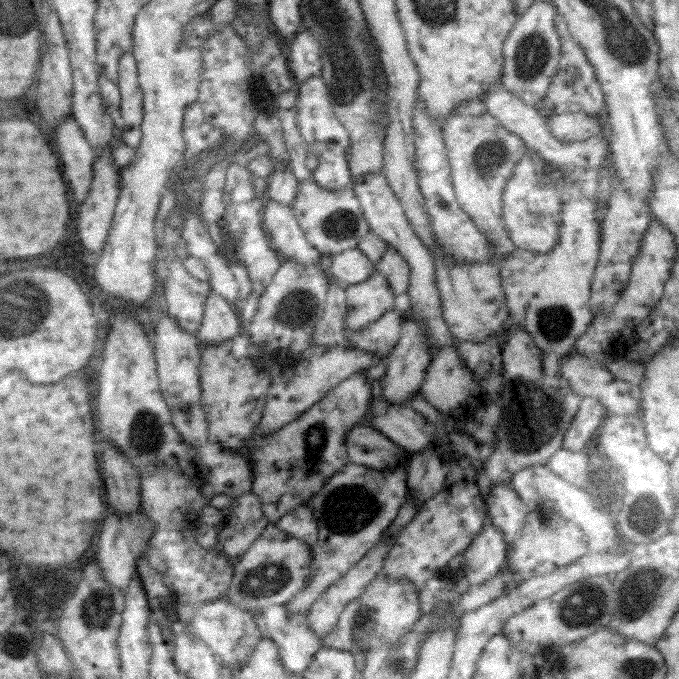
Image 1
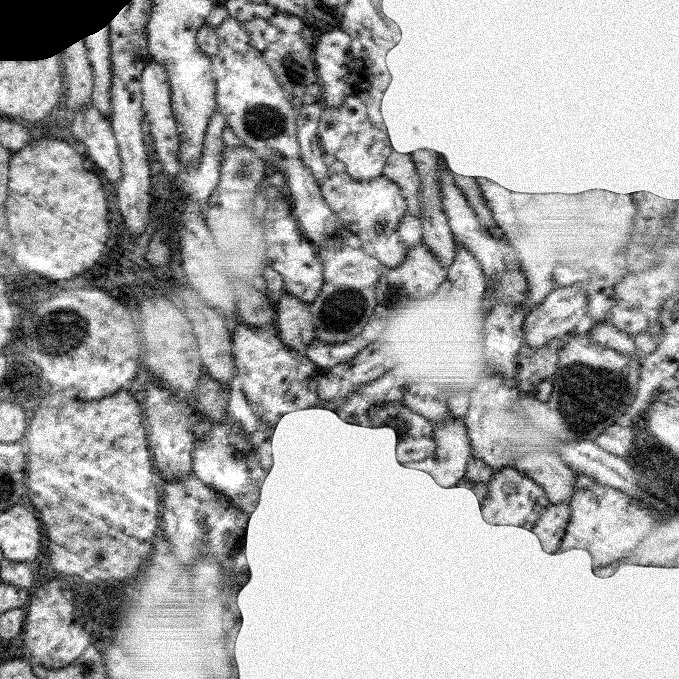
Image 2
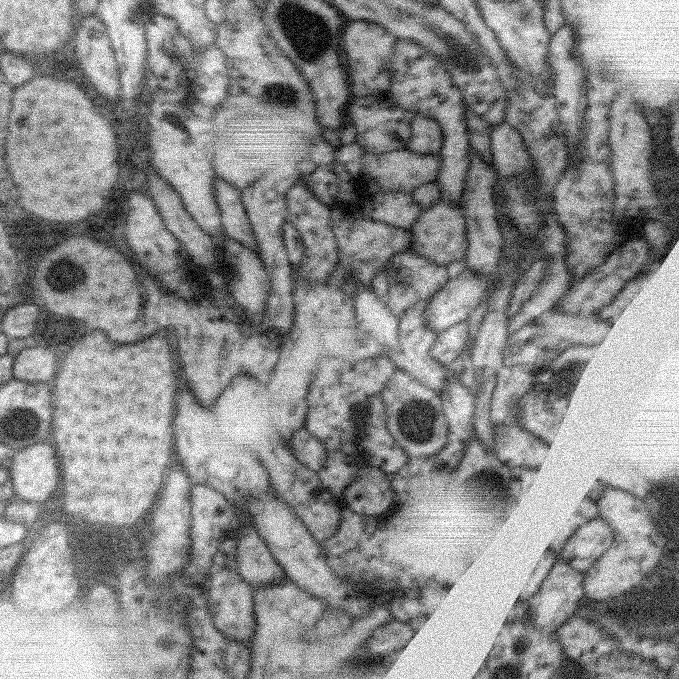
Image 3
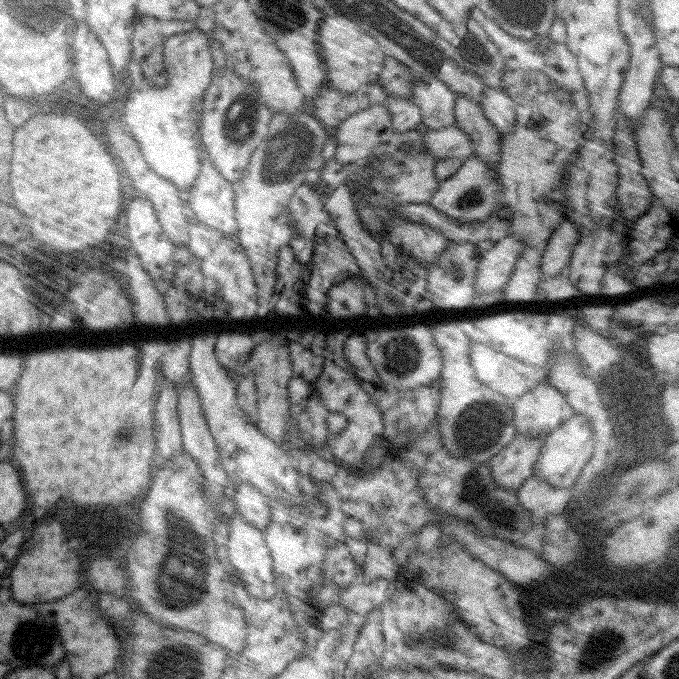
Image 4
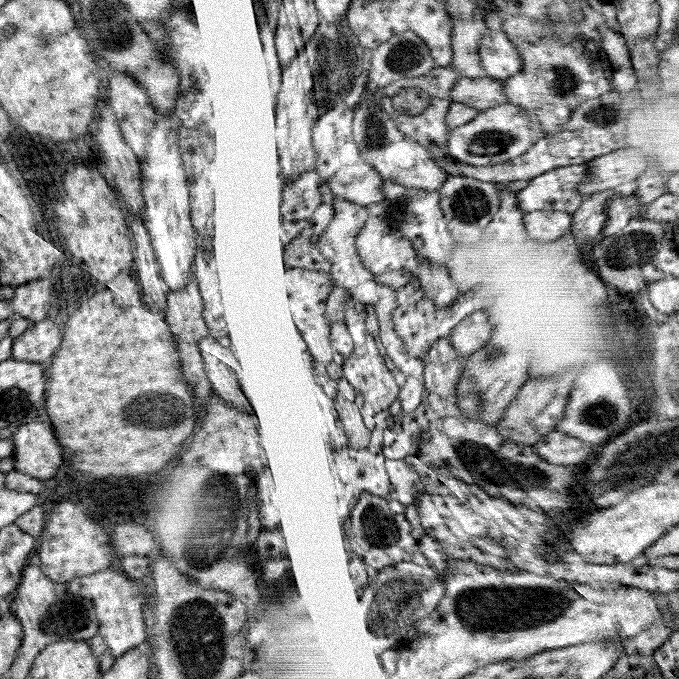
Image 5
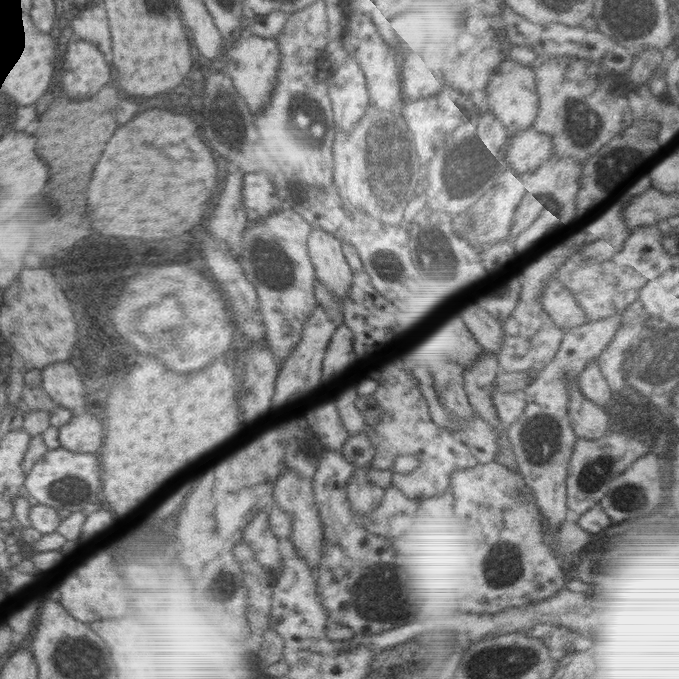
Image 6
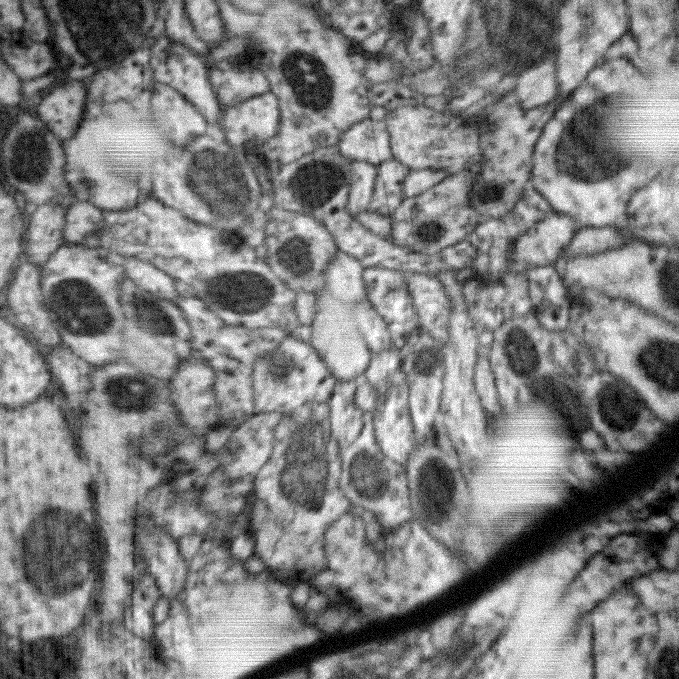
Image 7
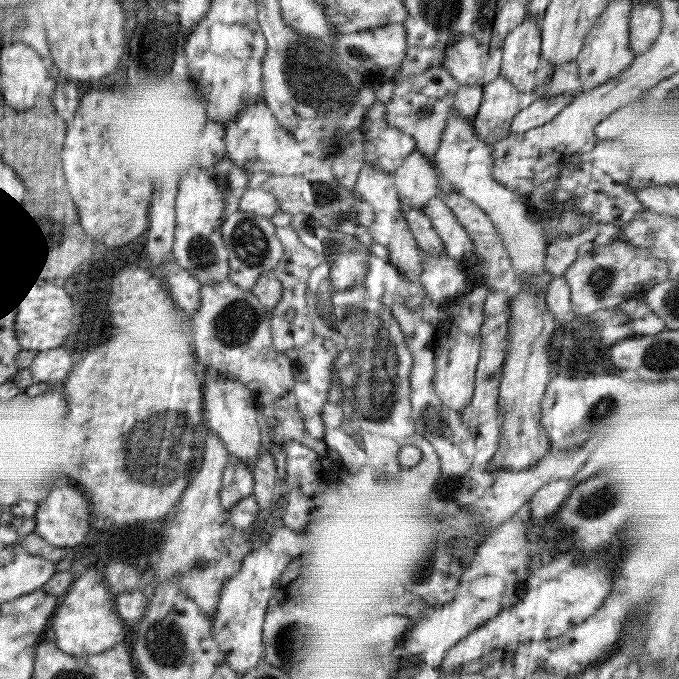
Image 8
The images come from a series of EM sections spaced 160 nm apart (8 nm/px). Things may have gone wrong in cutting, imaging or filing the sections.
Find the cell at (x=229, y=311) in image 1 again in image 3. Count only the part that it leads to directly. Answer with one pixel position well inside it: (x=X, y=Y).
(x=237, y=227)

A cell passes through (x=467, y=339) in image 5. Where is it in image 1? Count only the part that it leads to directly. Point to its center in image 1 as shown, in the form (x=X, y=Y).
(x=507, y=513)

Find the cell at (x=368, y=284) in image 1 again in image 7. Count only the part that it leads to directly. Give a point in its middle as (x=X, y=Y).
(x=429, y=222)

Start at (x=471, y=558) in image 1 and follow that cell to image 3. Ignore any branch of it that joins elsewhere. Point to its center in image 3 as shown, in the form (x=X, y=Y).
(x=593, y=538)

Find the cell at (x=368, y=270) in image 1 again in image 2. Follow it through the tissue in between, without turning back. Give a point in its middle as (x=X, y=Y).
(x=388, y=249)

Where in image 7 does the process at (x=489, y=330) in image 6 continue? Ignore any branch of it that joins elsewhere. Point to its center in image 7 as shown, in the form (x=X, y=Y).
(x=377, y=333)

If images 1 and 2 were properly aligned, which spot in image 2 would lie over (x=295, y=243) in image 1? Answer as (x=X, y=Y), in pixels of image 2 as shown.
(x=332, y=246)

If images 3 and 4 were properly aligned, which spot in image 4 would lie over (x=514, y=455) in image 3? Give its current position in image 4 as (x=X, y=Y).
(x=511, y=390)

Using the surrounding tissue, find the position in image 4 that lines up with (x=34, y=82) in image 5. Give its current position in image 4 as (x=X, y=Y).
(x=58, y=196)

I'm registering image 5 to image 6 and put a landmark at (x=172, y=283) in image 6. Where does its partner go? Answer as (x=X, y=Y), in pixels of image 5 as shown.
(x=90, y=189)

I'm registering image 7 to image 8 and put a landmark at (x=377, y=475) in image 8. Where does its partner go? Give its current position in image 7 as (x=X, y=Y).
(x=310, y=566)

